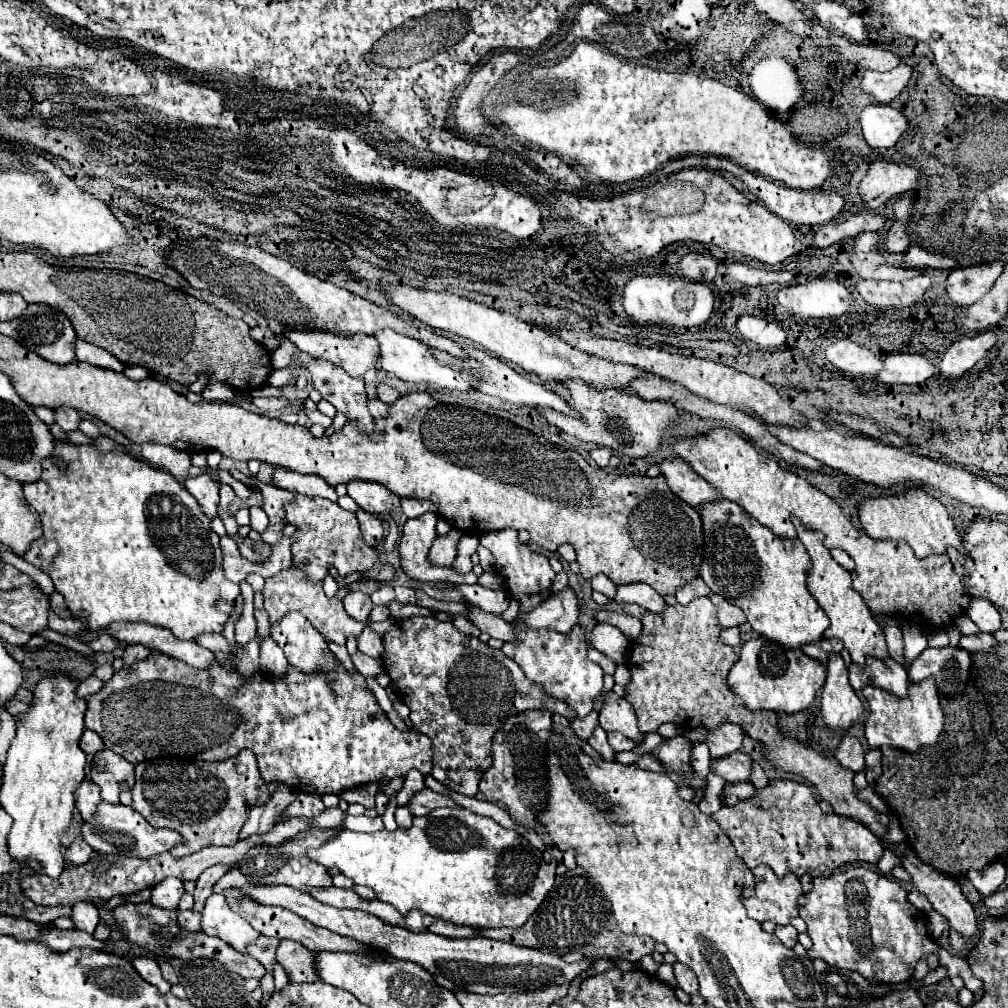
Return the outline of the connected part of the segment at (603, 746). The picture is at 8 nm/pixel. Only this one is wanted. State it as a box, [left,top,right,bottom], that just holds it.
[589,725,615,760]

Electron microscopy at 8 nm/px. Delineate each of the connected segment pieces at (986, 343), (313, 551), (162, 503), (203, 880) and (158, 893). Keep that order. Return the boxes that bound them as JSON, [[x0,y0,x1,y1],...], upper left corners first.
[[939,330,997,380],[285,496,379,582],[23,442,241,640],[193,866,227,910],[151,878,185,908]]

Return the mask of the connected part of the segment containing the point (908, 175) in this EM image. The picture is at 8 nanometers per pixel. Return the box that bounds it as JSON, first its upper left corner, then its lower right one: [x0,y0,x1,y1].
[859,160,919,210]

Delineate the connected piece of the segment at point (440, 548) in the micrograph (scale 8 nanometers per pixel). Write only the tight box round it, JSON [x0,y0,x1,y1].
[429,530,461,566]

